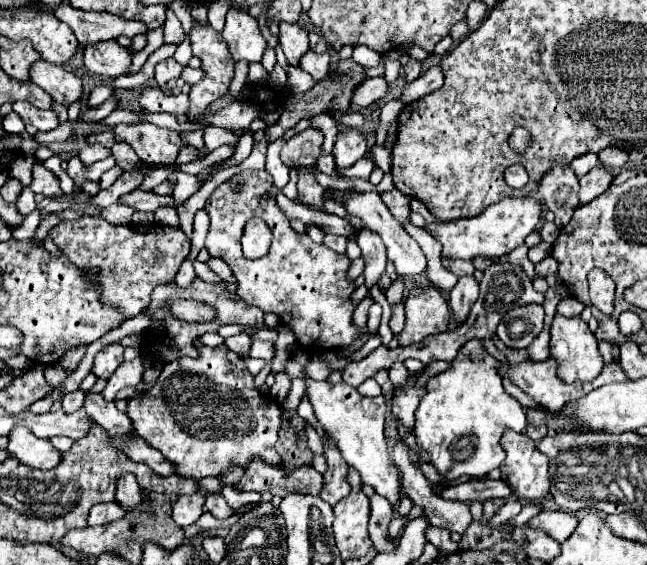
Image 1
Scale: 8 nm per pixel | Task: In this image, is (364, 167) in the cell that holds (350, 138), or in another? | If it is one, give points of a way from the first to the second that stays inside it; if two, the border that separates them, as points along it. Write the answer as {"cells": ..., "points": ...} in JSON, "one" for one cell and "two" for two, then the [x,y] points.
{"cells":"two","points":[[340,172],[345,171],[348,168],[351,168],[357,161],[360,161],[363,157],[365,157]]}

